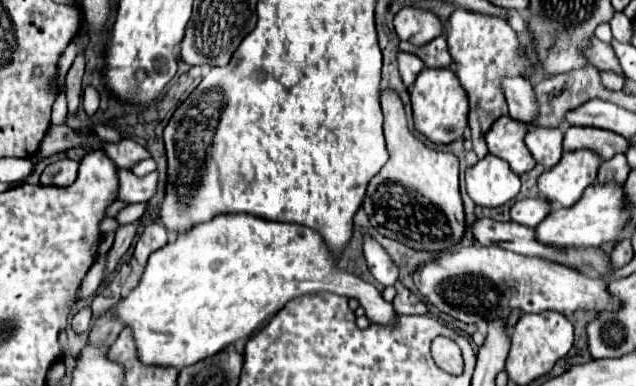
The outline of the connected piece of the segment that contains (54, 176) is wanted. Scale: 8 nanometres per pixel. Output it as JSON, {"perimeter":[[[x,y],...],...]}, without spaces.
{"perimeter":[[[73,159],[53,161],[41,173],[41,185],[51,185],[51,187],[73,185],[73,181],[77,179],[77,169],[79,169],[79,163]]]}

